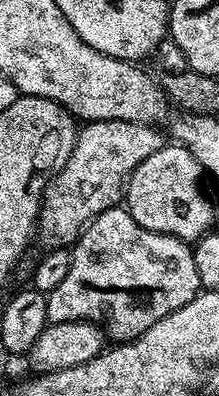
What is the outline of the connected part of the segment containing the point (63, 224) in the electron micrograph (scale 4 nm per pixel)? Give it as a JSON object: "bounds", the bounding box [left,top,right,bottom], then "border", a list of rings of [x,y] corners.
{"bounds":[37,120,167,243],"border":[[[101,120],[86,122],[76,134],[73,151],[70,153],[70,157],[66,161],[65,167],[63,167],[59,173],[55,174],[55,176],[51,181],[48,182],[48,185],[44,189],[43,201],[39,209],[39,220],[37,222],[37,229],[40,233],[40,236],[42,237],[43,235],[47,240],[51,241],[49,243],[65,243],[63,241],[69,238],[69,240],[72,240],[86,226],[87,222],[94,218],[96,215],[105,212],[107,209],[116,208],[122,200],[125,191],[126,180],[130,176],[132,170],[134,170],[136,166],[147,159],[149,155],[153,155],[154,152],[163,149],[164,145],[167,143],[164,132],[161,129],[160,131],[157,129],[160,128],[149,124],[148,122],[140,121]]]}

